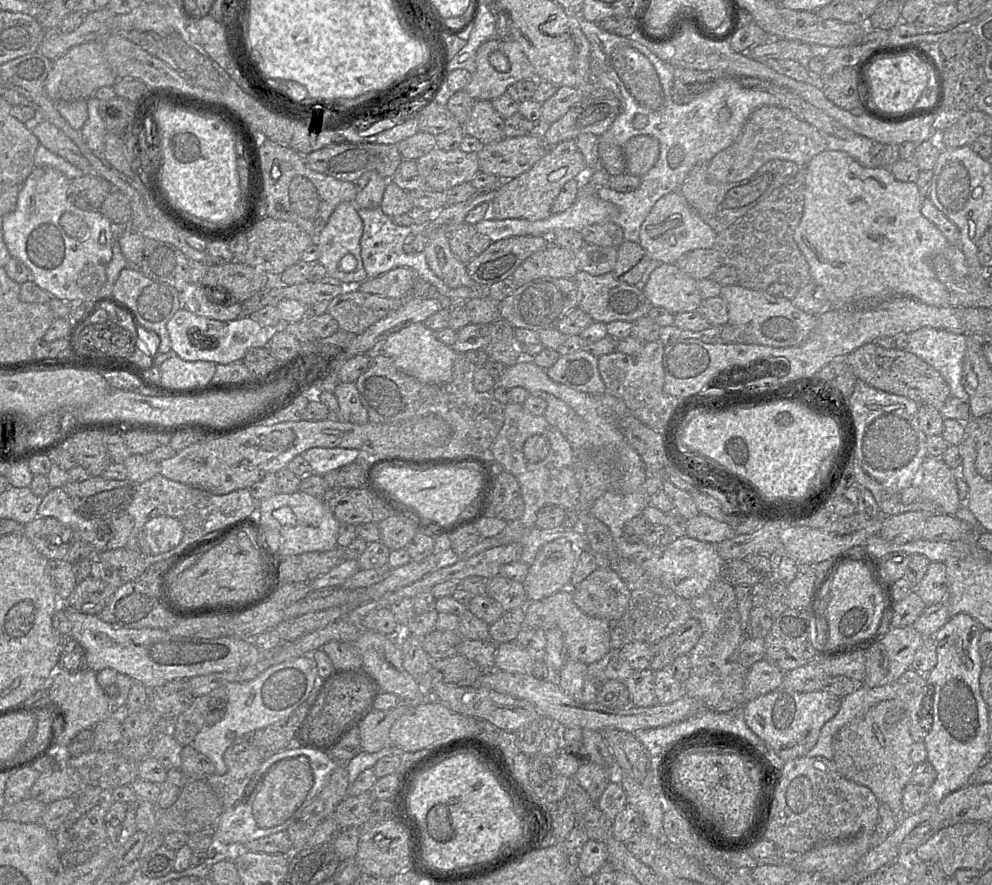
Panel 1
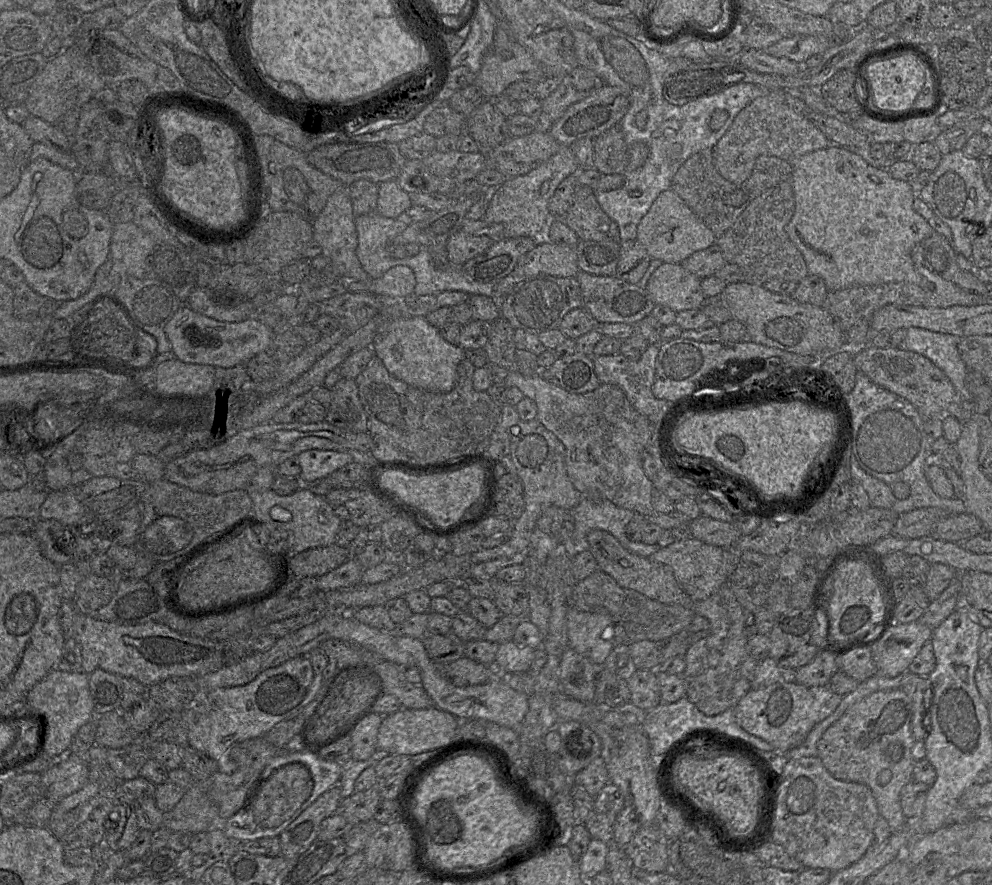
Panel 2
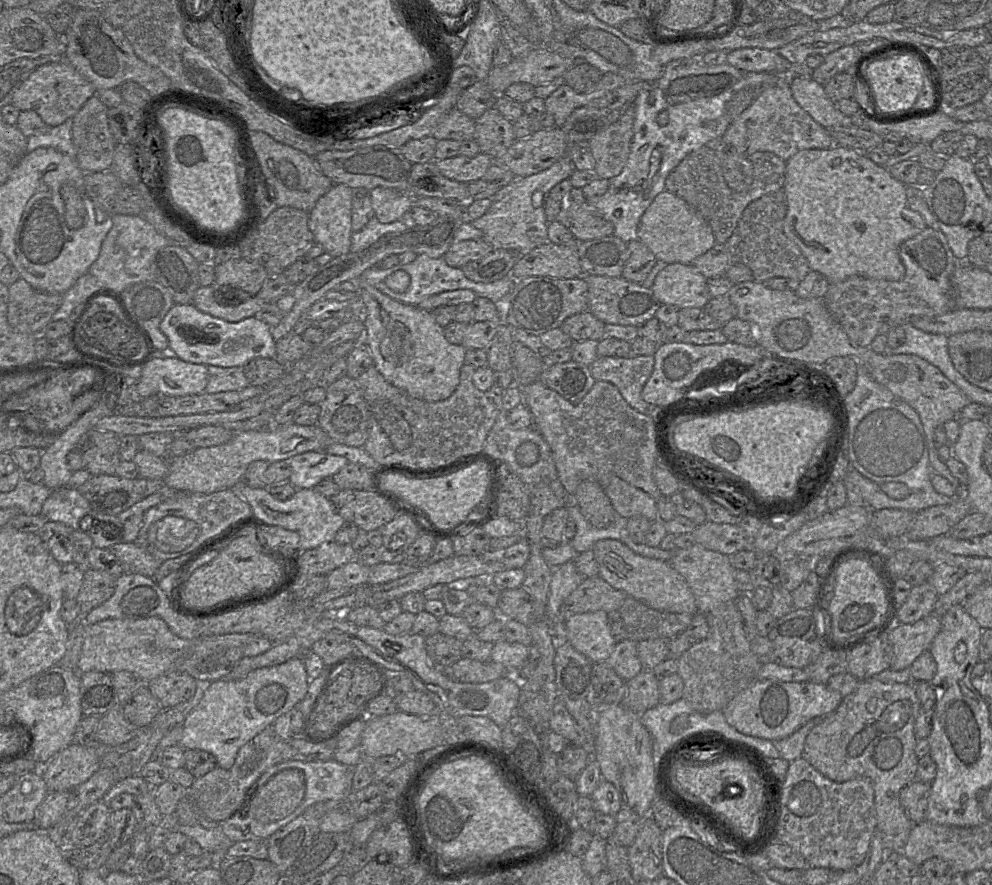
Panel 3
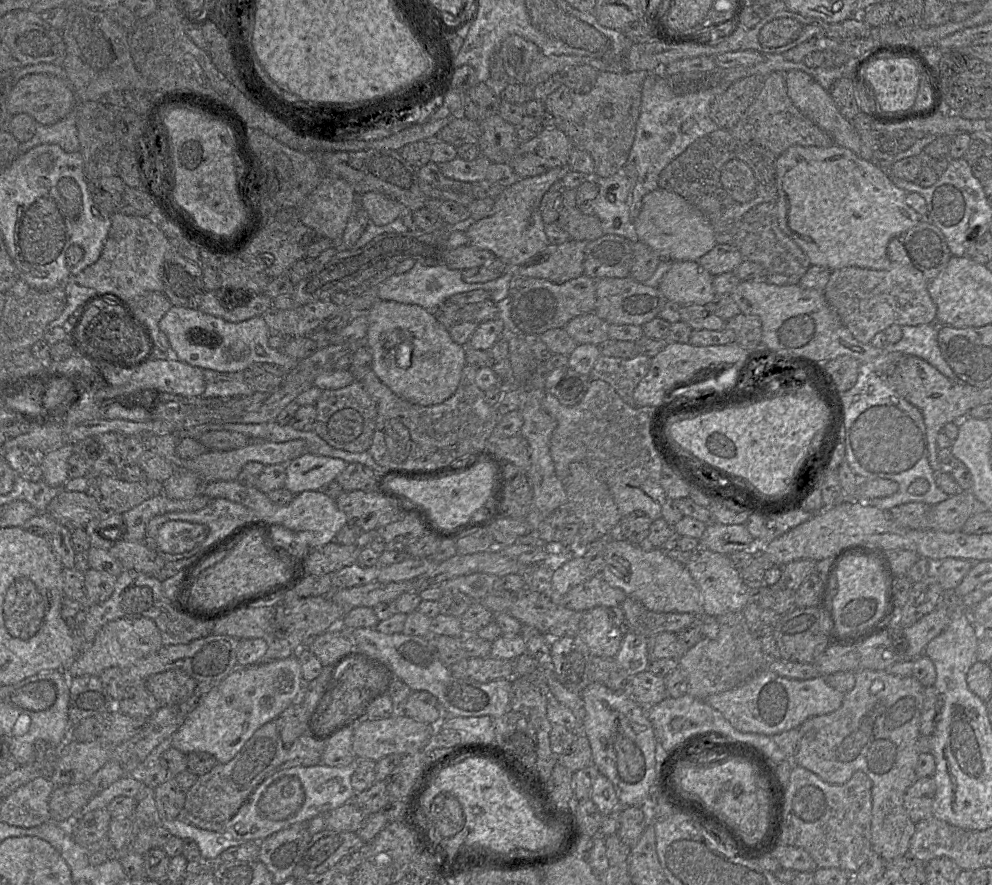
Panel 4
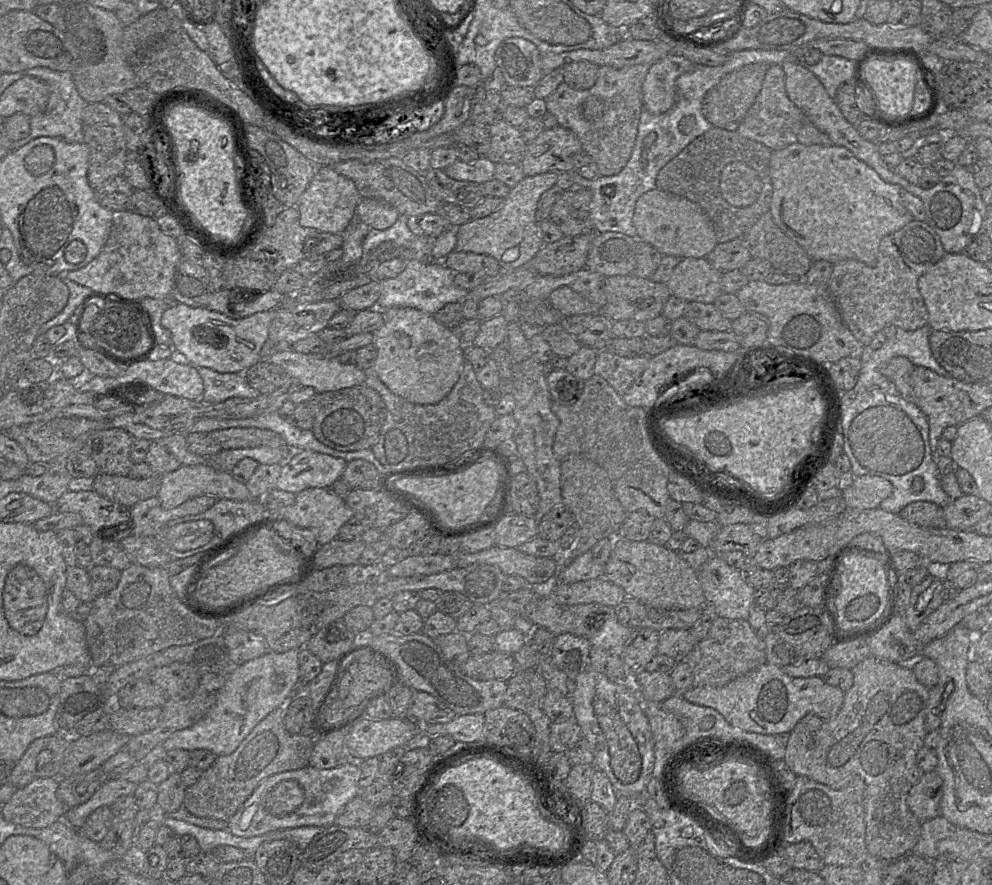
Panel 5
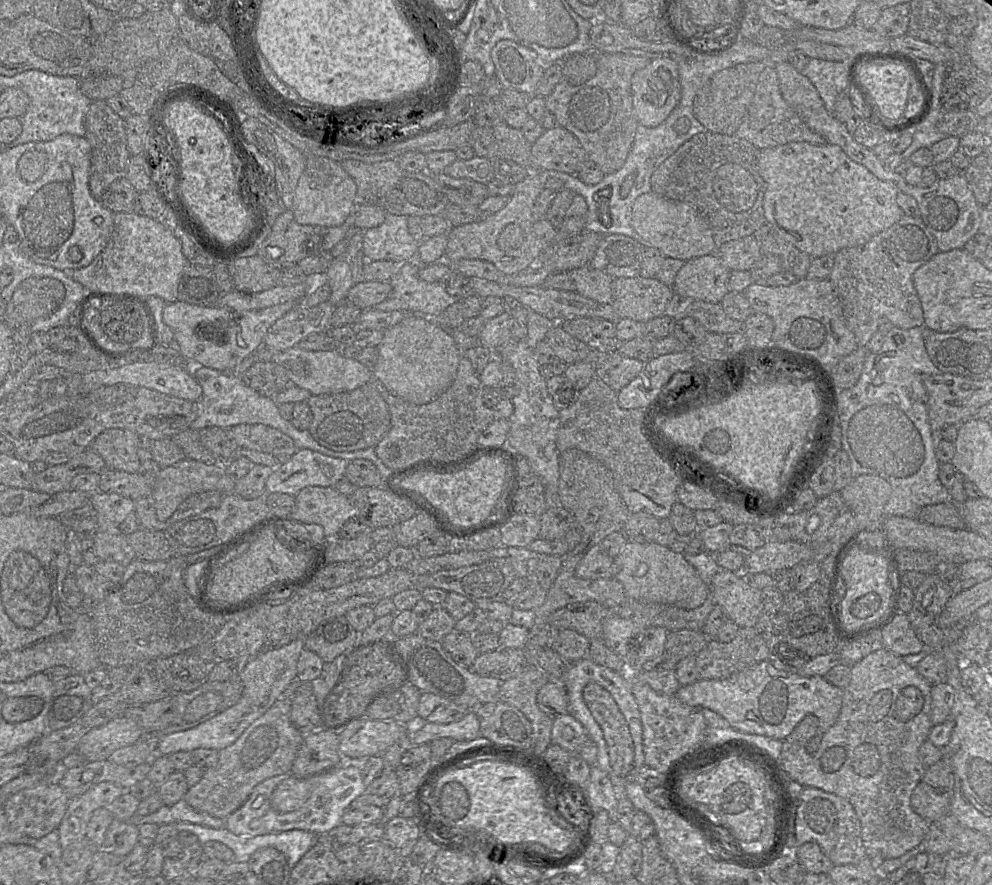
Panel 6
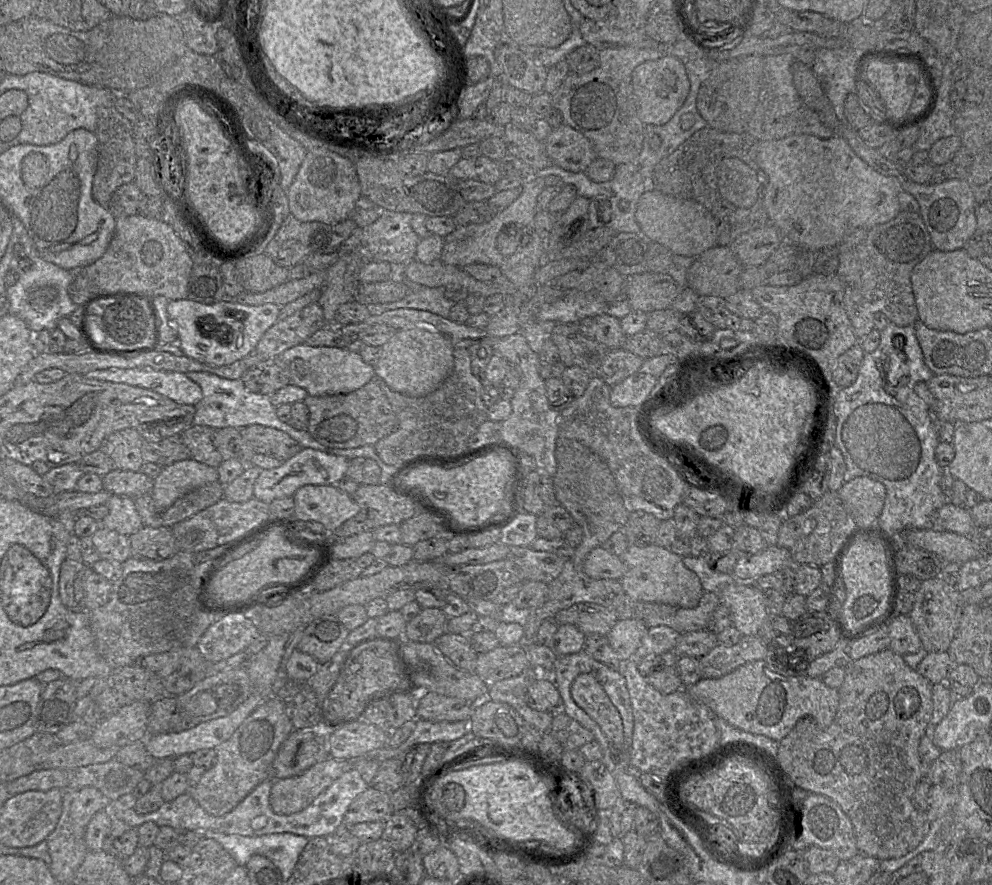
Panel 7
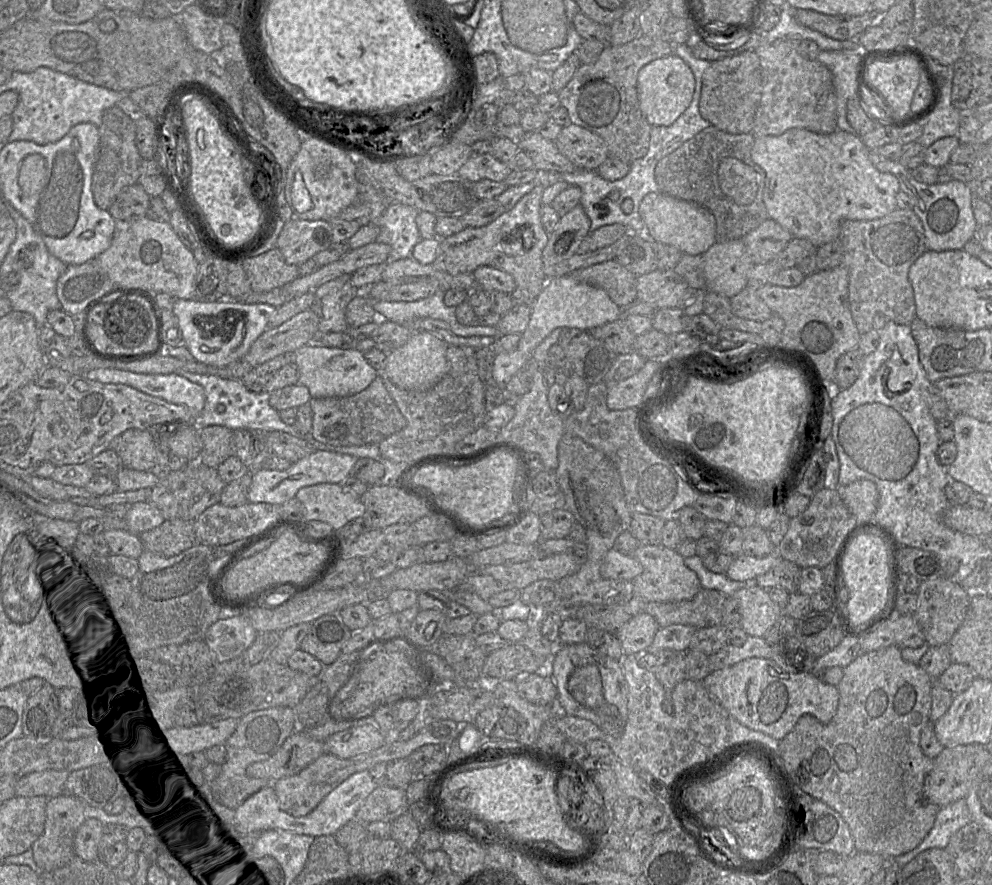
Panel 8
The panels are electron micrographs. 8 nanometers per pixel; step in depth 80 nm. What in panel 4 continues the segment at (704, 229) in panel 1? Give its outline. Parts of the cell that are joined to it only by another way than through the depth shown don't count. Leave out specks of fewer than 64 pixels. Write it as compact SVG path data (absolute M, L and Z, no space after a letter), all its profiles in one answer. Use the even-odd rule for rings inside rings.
M662 188L643 197L635 230L640 241L651 247L660 258L671 261L697 261L716 244L713 227L706 215L682 196Z

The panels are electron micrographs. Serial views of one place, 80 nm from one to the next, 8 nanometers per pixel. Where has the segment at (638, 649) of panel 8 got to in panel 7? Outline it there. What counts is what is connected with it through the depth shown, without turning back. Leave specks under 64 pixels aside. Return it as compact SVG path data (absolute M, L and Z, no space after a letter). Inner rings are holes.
M636 618L619 619L607 634L608 641L622 662L633 660L648 627Z

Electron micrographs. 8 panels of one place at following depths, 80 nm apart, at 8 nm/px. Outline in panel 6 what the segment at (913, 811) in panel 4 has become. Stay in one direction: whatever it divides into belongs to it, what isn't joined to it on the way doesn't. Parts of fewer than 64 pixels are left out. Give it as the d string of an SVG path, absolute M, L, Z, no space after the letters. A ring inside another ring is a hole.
M940 761L926 771L911 795L912 809L929 822L950 815L954 775L947 761Z

